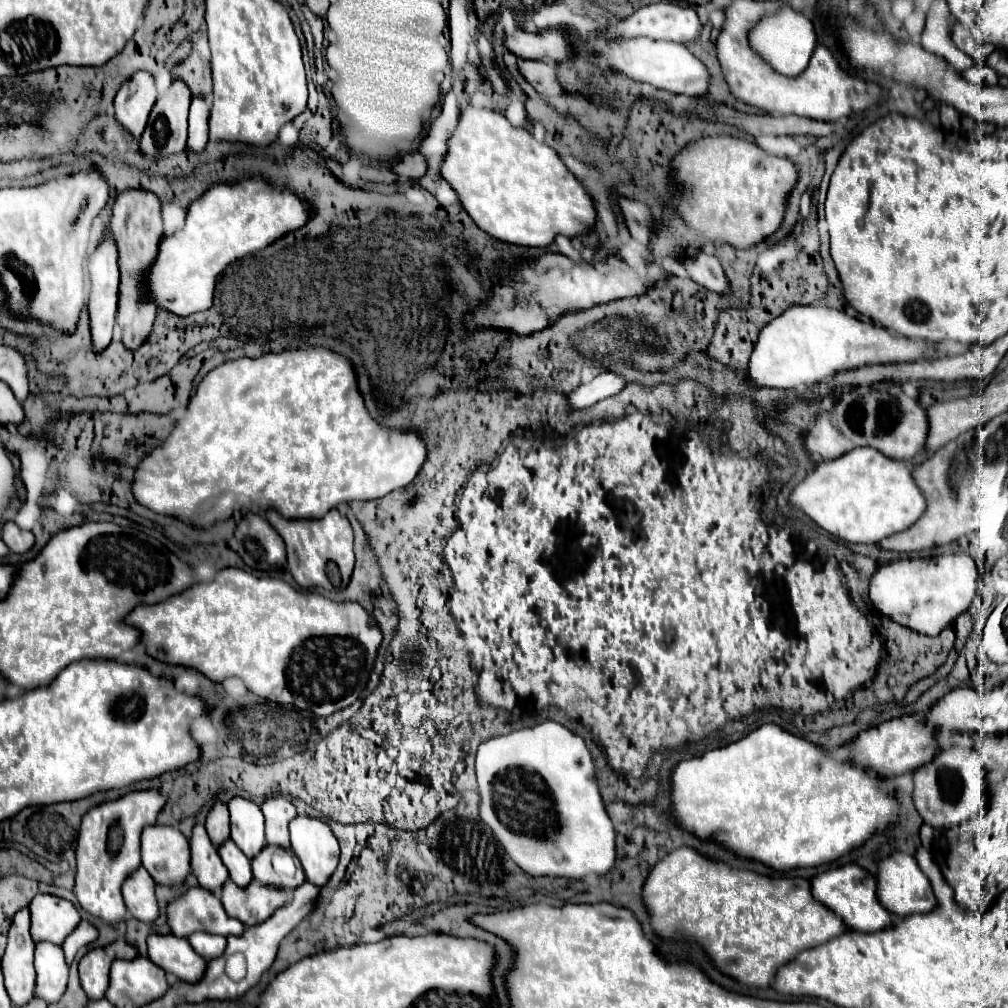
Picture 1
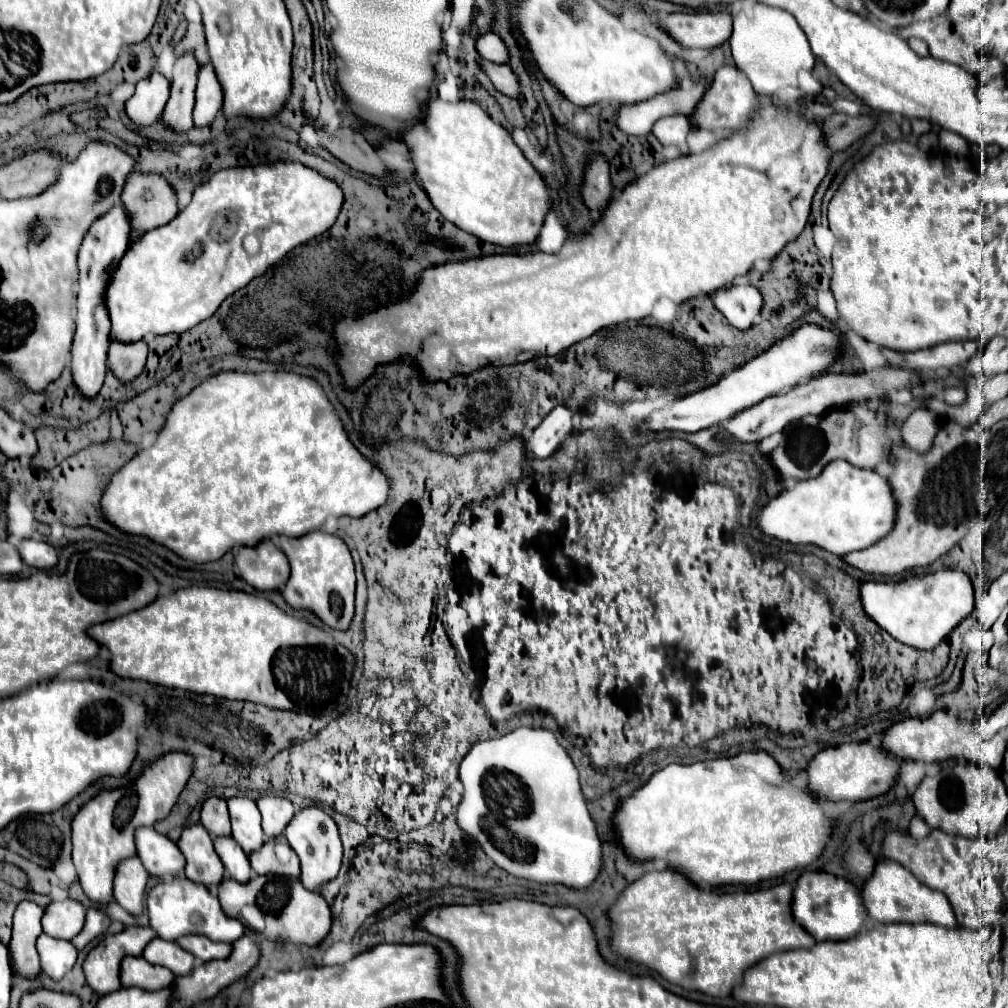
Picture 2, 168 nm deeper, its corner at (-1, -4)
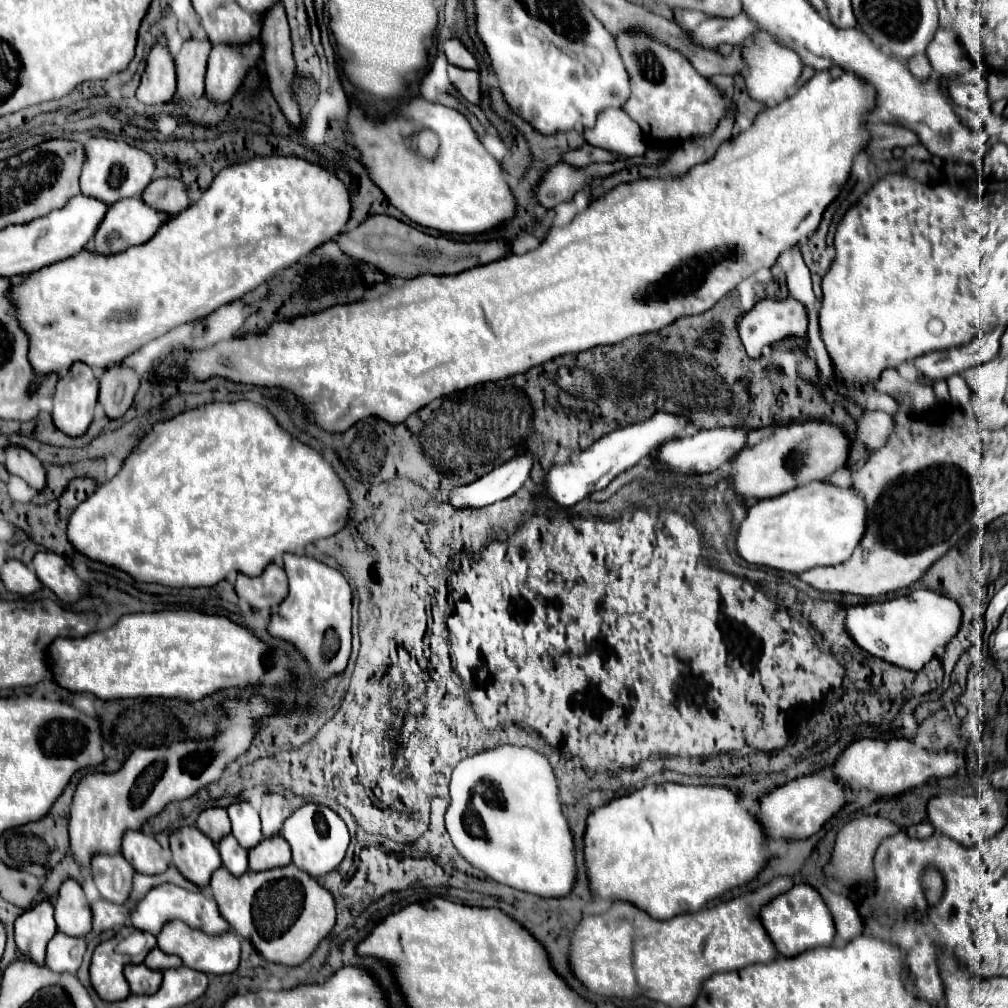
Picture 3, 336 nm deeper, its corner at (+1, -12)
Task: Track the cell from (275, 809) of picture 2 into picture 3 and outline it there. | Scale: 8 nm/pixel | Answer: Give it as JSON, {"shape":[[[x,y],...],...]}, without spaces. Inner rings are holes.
{"shape":[[[265,794],[261,802],[261,824],[263,836],[275,836],[281,832],[283,822],[291,816],[293,806],[281,794]]]}

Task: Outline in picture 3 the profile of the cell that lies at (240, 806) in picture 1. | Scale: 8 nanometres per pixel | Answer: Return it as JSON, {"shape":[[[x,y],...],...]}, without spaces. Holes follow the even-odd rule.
{"shape":[[[237,802],[227,808],[231,818],[231,834],[237,838],[237,842],[243,848],[253,848],[263,836],[261,836],[261,822],[259,812],[249,802]]]}

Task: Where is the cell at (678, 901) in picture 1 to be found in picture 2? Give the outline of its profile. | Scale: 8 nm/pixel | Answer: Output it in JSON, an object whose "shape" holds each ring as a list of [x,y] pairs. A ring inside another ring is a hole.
{"shape":[[[677,868],[649,870],[643,874],[623,890],[617,904],[609,910],[609,916],[613,922],[615,952],[647,964],[673,984],[711,996],[729,996],[743,982],[743,972],[771,954],[795,948],[813,948],[817,944],[817,940],[791,914],[791,884],[753,892],[715,894],[713,890],[693,884]]]}

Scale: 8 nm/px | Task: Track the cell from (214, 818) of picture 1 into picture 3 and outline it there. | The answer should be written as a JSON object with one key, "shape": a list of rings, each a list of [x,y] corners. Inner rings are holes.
{"shape":[[[207,808],[205,812],[201,812],[201,816],[197,820],[197,828],[211,840],[219,842],[223,836],[227,836],[231,832],[231,822],[229,822],[227,810],[225,808]]]}

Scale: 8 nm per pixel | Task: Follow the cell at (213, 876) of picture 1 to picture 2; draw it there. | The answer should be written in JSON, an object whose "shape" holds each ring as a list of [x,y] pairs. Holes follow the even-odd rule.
{"shape":[[[201,824],[185,828],[177,844],[187,860],[185,874],[189,880],[195,880],[195,884],[203,884],[207,888],[215,888],[217,884],[221,884],[225,868],[217,852],[213,850],[209,832]]]}

